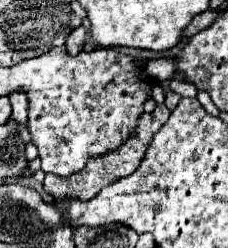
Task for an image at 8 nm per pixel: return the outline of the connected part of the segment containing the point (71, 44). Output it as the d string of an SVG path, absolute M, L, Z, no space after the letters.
M83 26L77 28L77 30L73 30L73 32L67 36L67 40L65 40L67 54L69 54L69 56L77 56L77 54L83 50L83 46L85 46L85 38L87 38L87 30L85 30Z

